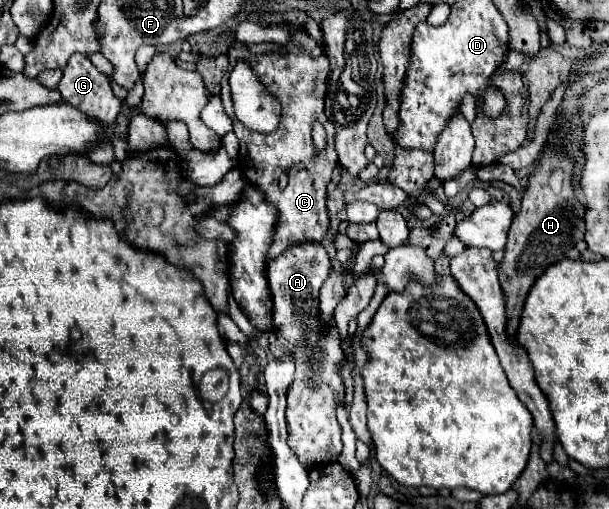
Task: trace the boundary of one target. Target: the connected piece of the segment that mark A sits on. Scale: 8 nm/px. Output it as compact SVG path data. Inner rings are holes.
M307 243L301 247L289 249L287 253L275 257L267 265L267 279L269 279L271 299L273 299L273 329L269 331L269 351L273 353L275 359L291 357L295 361L295 379L287 389L285 417L287 417L287 429L289 429L287 443L303 465L335 463L343 449L341 425L337 421L337 405L345 405L345 385L339 373L339 363L345 359L345 355L341 349L341 339L339 339L335 319L329 321L329 327L321 329L319 307L317 307L319 289L329 275L331 275L331 259L321 243Z

